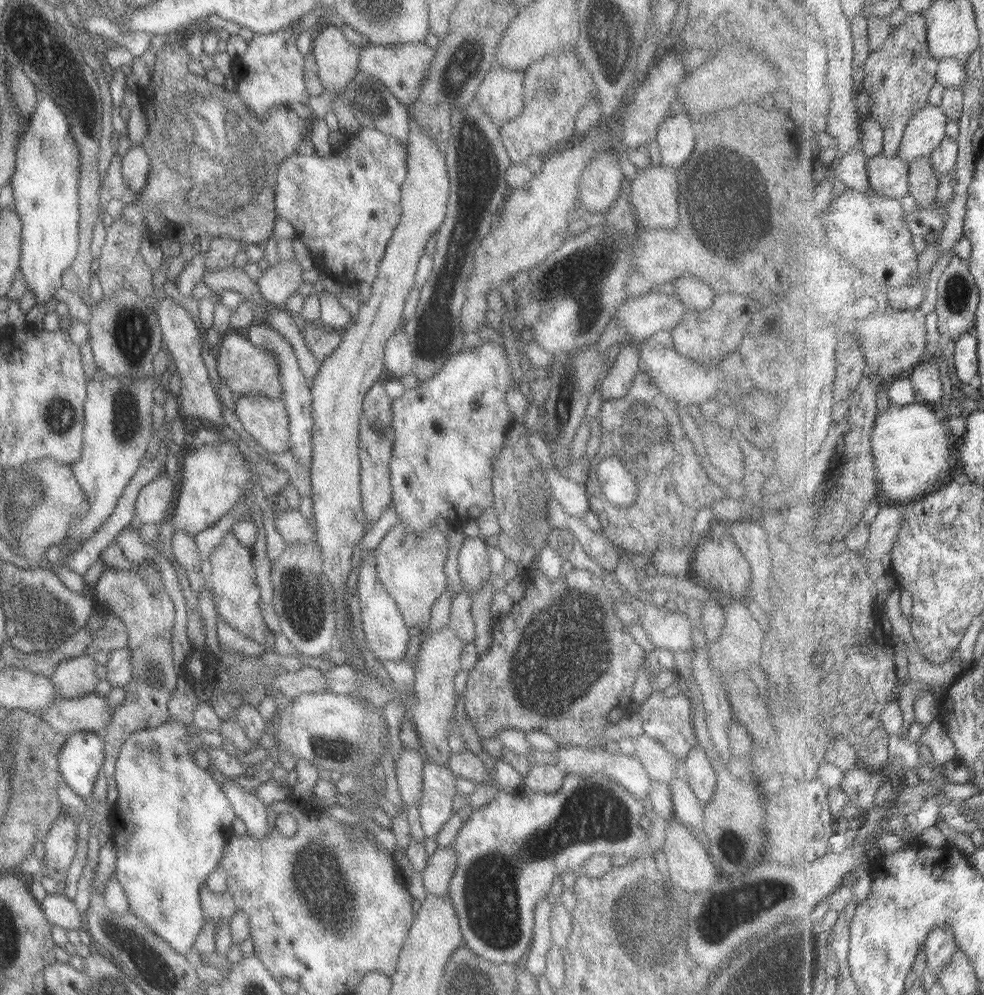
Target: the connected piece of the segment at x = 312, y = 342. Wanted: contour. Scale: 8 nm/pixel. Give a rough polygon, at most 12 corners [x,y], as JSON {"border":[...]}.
{"border":[[301,323],[311,356],[321,363],[337,348],[341,331]]}

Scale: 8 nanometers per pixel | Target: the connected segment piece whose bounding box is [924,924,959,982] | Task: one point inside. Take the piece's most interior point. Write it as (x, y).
(940, 948)

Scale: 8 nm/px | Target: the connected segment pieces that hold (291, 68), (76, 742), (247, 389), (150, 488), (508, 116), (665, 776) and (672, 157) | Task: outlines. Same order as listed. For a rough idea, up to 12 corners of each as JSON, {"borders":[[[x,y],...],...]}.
{"borders":[[[298,20],[253,34],[233,91],[256,117],[308,101]],[[66,736],[58,752],[62,783],[89,800],[102,762],[101,737]],[[226,332],[213,356],[236,397],[280,398],[274,356]],[[157,476],[139,489],[134,517],[159,524],[176,481]],[[523,70],[485,74],[474,101],[499,129],[522,109]],[[637,737],[634,753],[649,780],[669,782],[682,766],[657,741]],[[674,111],[654,138],[661,167],[673,172],[687,160],[689,124]]]}

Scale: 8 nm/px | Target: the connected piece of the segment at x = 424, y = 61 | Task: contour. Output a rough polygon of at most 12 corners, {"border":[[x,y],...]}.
{"border":[[426,43],[359,46],[356,70],[401,104],[433,55]]}

